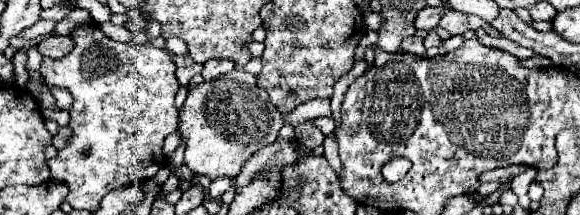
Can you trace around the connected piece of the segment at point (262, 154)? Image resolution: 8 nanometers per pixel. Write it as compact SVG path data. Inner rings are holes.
M276 140L274 144L268 144L266 148L258 150L252 160L248 160L248 164L244 164L240 176L236 176L236 192L240 192L240 188L246 188L252 180L252 176L260 176L260 172L270 172L272 168L278 168L280 172L288 166L296 162L296 154L294 154L294 140Z

